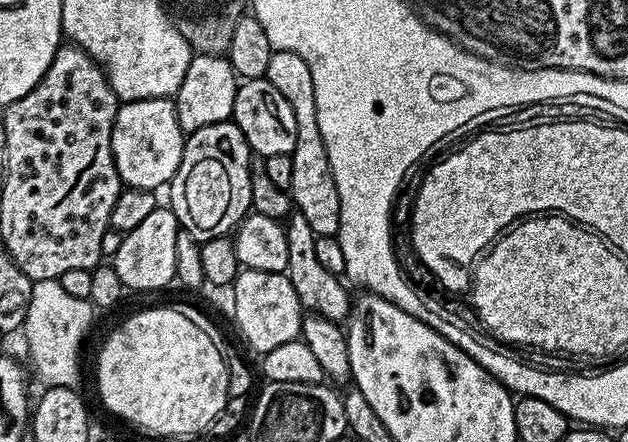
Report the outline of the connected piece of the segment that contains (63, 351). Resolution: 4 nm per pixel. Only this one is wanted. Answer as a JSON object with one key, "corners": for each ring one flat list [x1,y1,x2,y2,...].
{"corners":[[38,279,33,282,30,309,26,313,26,321,22,328,22,336,28,342,28,355,32,358,32,367,38,378,44,382,45,388,77,386,80,379,80,346,84,343,84,334,92,323,94,308,87,299,70,297,66,289,62,289,59,279]]}

